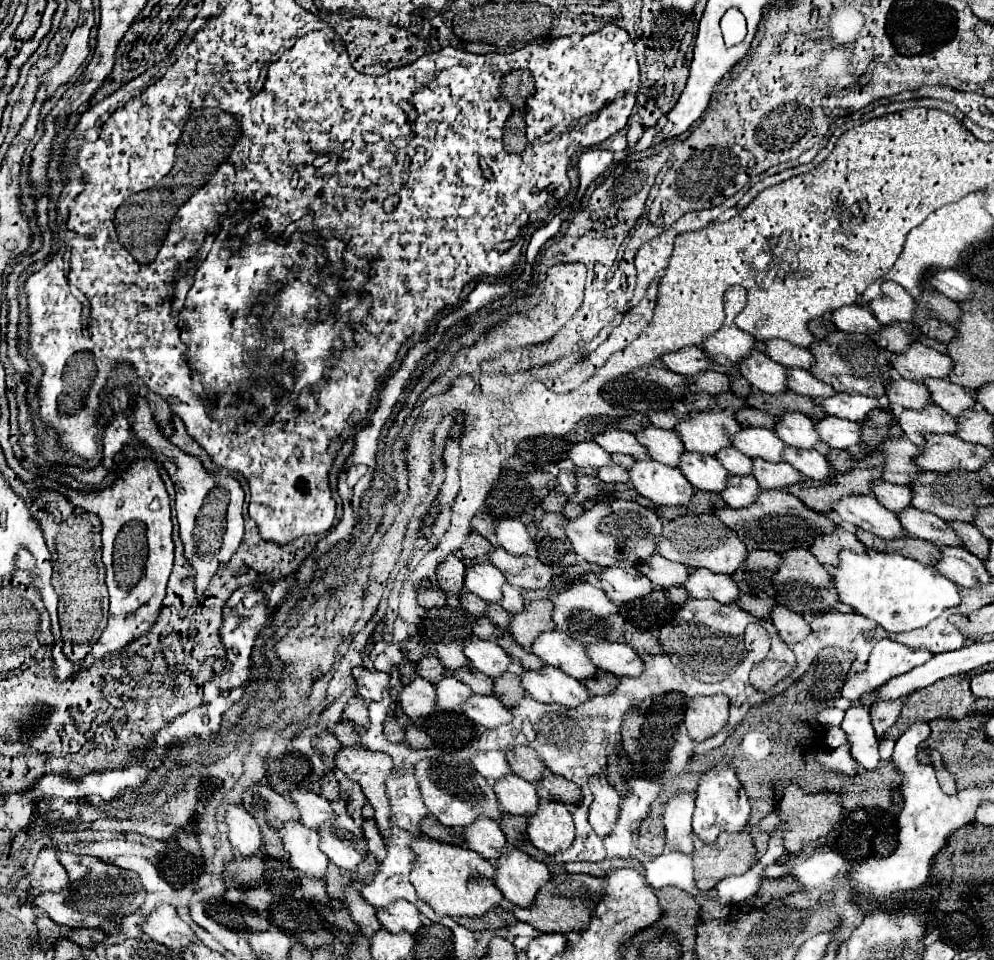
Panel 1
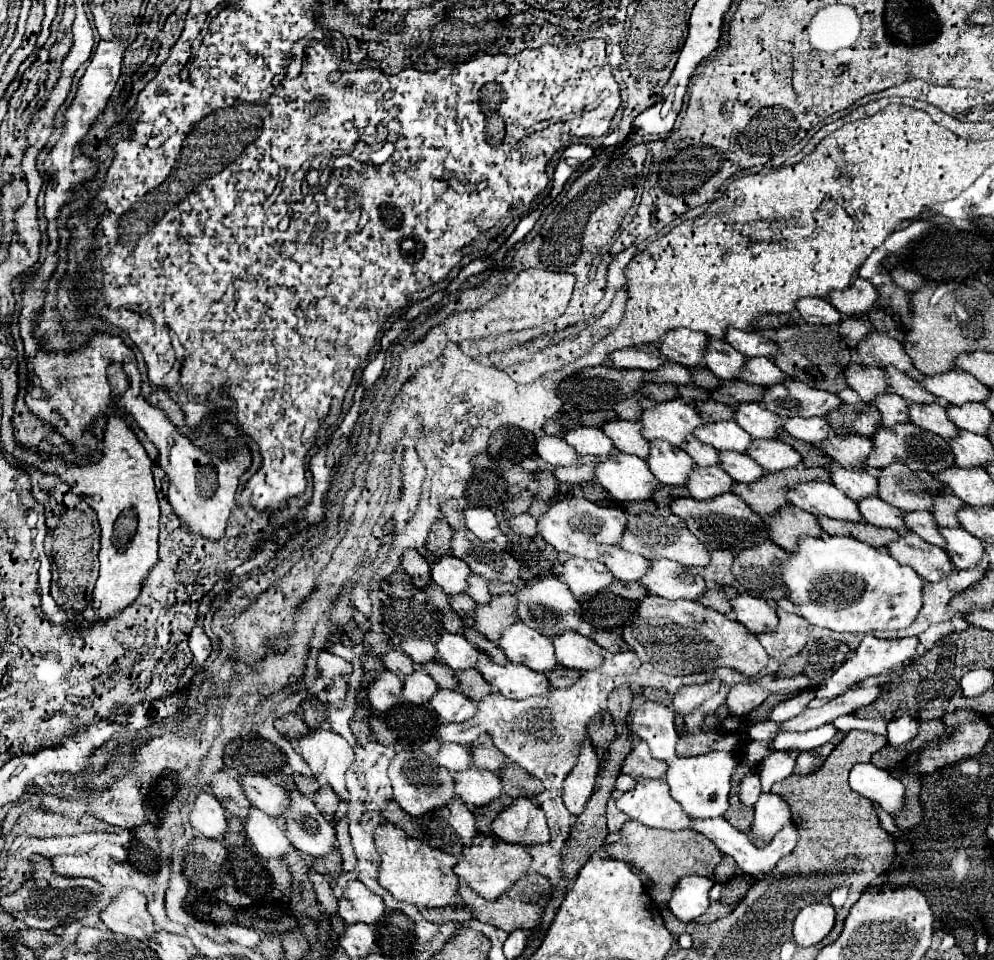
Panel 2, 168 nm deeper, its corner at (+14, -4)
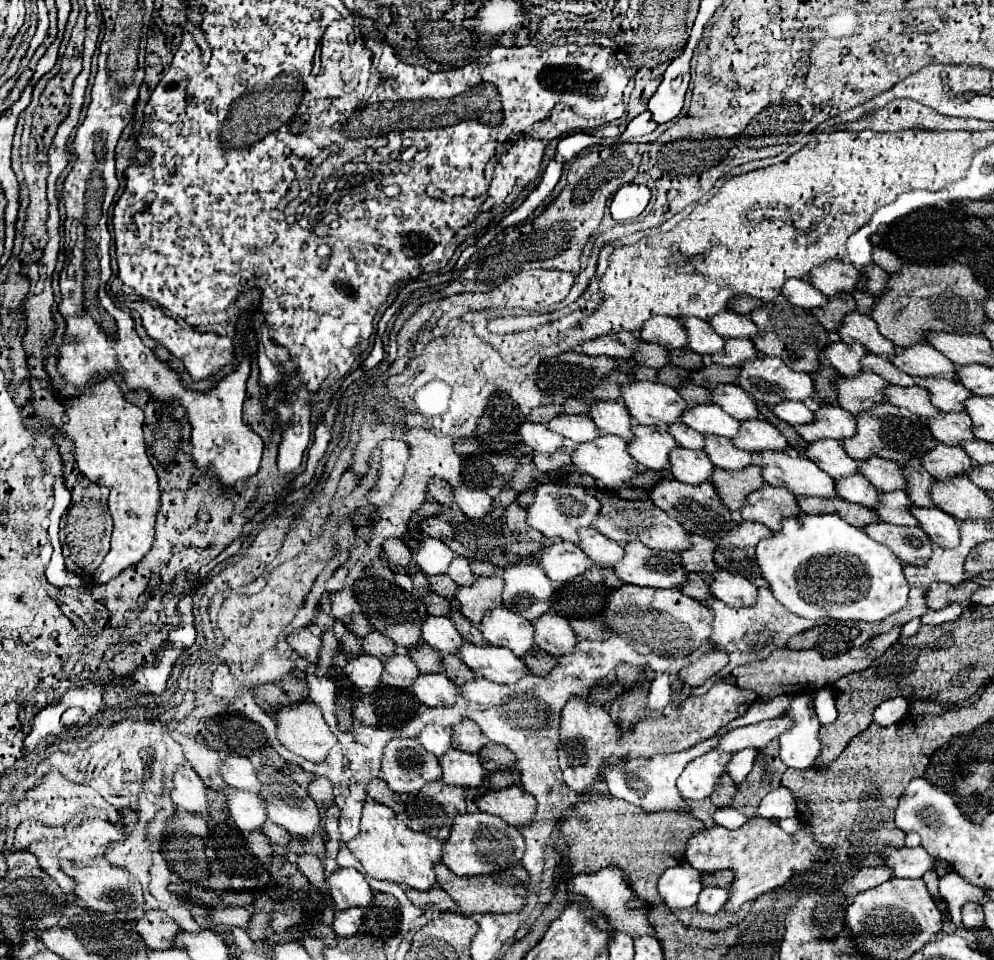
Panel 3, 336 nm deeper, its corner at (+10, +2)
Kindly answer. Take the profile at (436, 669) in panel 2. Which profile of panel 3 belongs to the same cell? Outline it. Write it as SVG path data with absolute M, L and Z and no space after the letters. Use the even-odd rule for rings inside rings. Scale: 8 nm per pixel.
M419 642L417 646L409 648L411 660L417 664L421 674L431 674L431 672L441 672L441 656L437 650L429 648L425 642Z

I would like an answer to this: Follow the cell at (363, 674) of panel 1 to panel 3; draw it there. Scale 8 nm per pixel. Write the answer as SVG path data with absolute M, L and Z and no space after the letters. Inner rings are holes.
M309 624L307 628L301 628L293 634L287 636L289 646L305 660L309 662L317 662L319 660L319 648L321 648L321 632L315 630L313 624Z

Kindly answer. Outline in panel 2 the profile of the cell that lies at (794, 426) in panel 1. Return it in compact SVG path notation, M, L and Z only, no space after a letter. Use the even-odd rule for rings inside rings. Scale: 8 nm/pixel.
M749 402L735 408L735 422L757 440L775 440L783 428L783 420L767 408Z

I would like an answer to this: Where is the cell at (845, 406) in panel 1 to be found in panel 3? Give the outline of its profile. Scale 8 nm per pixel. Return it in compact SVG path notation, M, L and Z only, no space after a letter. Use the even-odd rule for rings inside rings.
M759 356L759 358L751 358L749 362L743 362L739 366L741 374L737 376L737 386L743 388L747 394L753 396L753 400L761 400L769 406L773 406L773 402L781 402L781 400L805 400L811 398L815 394L815 386L813 386L813 378L805 372L793 372L785 366L785 362L777 356Z

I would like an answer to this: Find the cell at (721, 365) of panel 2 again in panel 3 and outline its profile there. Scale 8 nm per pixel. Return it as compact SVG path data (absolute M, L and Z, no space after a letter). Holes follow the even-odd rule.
M681 316L679 318L683 328L687 330L687 346L697 354L715 354L723 348L725 340L717 336L709 324L695 316Z

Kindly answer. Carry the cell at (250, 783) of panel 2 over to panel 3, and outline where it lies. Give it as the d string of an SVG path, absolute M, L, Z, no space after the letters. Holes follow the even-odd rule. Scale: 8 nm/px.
M225 756L221 760L221 776L223 780L239 790L249 790L255 792L261 788L261 784L257 782L257 774L251 766L251 762L245 756Z

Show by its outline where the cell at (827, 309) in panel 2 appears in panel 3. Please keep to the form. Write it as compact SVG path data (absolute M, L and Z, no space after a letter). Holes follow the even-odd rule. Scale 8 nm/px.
M789 278L785 280L785 284L781 286L781 294L785 296L785 300L793 306L801 306L805 310L823 306L827 302L827 296L821 294L817 288L813 288L807 280L803 278Z

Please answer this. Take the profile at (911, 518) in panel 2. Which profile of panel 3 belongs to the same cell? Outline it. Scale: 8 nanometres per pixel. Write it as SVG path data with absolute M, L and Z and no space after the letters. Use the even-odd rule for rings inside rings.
M903 490L893 492L879 492L879 502L871 508L883 522L889 524L903 524L903 526L915 526L913 516L909 514L909 498L905 498Z

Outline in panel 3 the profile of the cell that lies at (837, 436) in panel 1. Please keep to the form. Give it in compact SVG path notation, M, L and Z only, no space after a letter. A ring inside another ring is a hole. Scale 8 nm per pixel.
M783 400L775 406L771 406L771 410L775 412L777 418L789 422L795 428L801 424L813 422L813 412L803 402L797 402L797 400Z

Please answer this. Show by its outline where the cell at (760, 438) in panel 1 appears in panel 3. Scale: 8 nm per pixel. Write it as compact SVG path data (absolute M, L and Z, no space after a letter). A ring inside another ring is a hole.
M701 404L687 408L681 416L681 422L701 434L717 434L725 438L733 438L739 430L739 422L717 404Z

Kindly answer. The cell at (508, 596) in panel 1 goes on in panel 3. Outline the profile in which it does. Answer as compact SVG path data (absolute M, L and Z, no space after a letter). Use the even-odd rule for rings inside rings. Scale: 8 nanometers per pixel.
M455 556L449 564L449 570L447 574L451 576L453 582L457 582L459 586L471 586L473 584L473 572L469 568L469 562L463 558L463 556Z

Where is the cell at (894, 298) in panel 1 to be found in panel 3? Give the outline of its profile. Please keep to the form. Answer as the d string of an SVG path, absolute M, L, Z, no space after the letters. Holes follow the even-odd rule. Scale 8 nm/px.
M827 260L809 272L809 282L825 296L835 296L837 292L857 288L857 278L859 272L843 260Z

